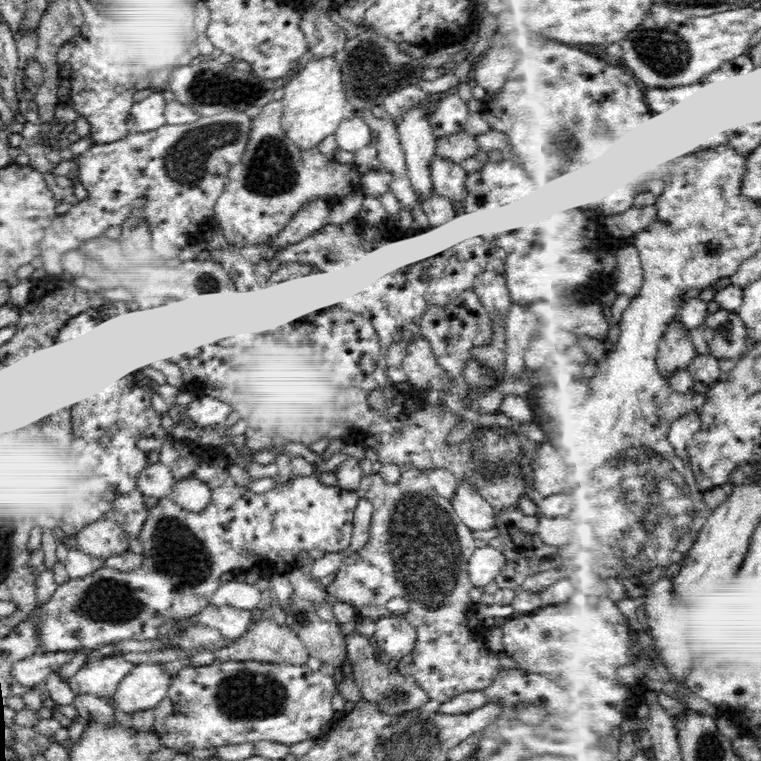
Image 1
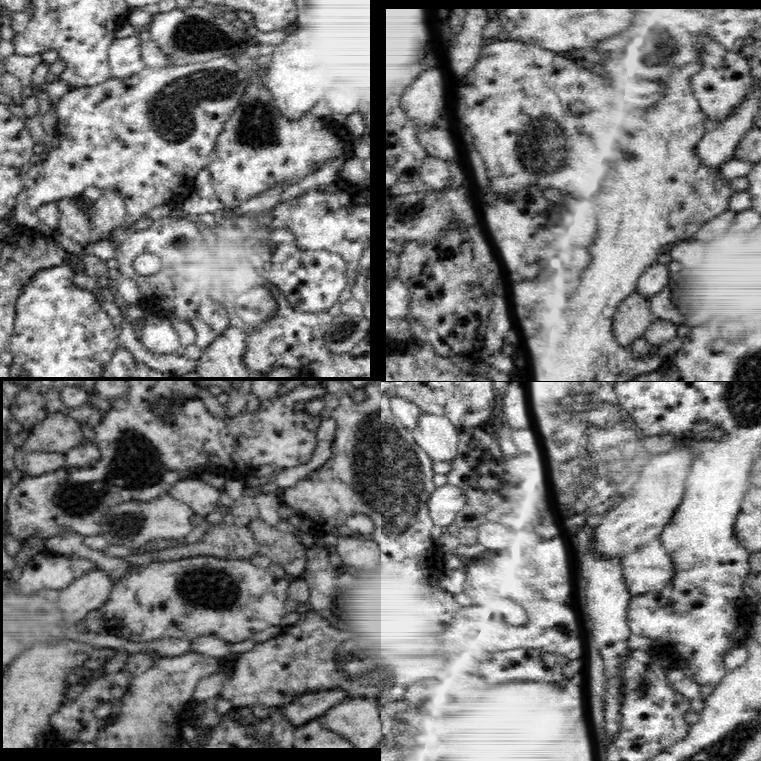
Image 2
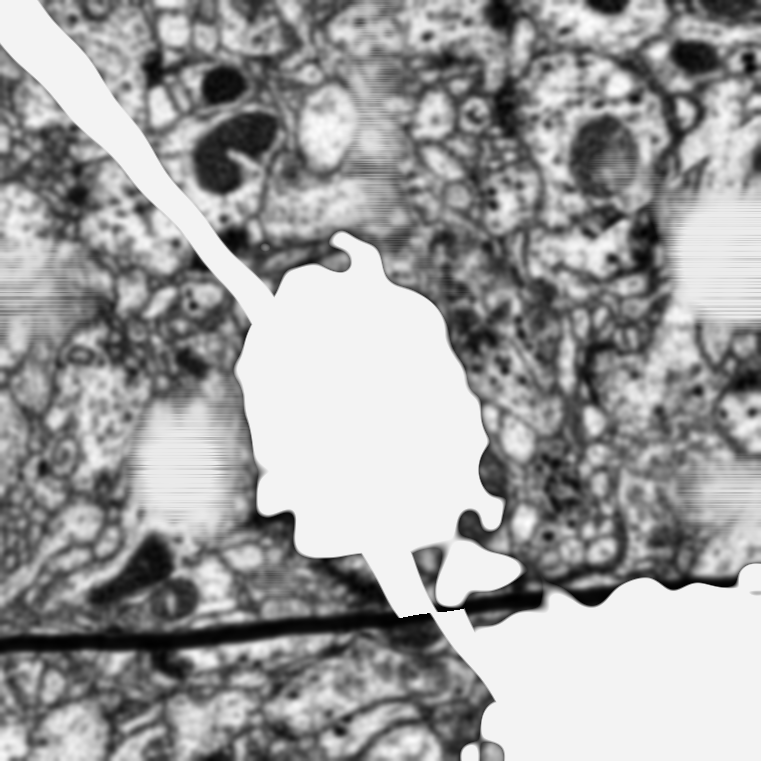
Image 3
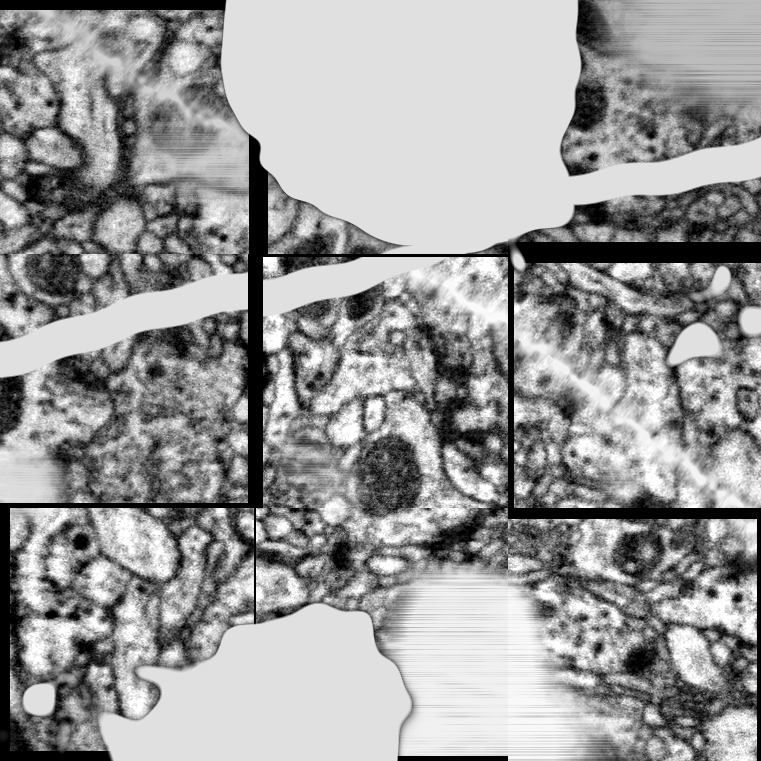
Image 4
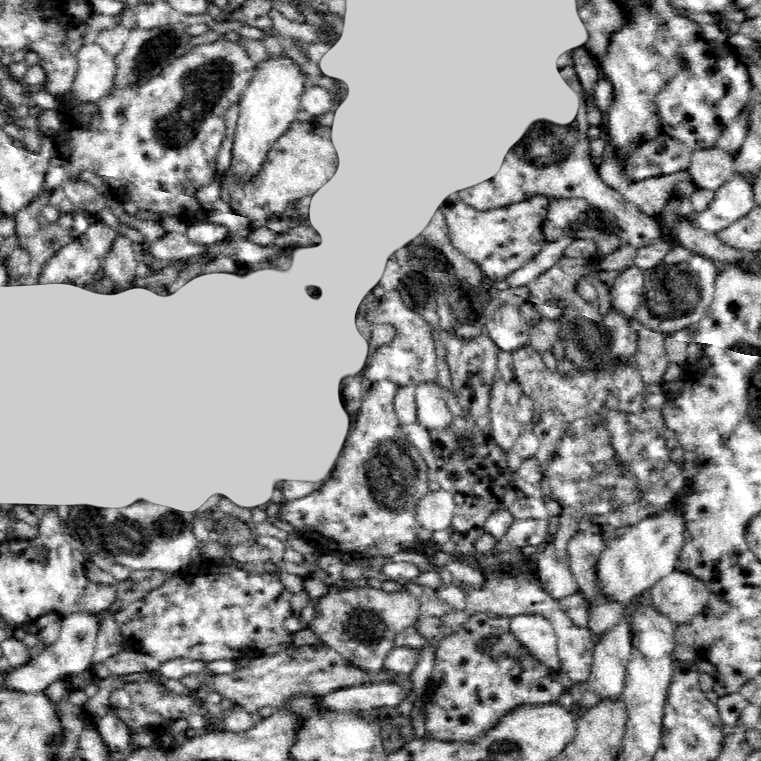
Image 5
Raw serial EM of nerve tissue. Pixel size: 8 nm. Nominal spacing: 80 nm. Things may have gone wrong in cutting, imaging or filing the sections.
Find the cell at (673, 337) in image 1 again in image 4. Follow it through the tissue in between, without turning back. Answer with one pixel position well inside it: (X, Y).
(110, 294)

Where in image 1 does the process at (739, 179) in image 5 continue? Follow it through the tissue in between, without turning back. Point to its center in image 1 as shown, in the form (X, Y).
(760, 312)

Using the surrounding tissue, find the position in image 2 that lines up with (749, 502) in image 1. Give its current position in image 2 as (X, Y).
(694, 448)

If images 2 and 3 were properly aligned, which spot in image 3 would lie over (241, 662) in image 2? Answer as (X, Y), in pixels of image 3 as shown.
(291, 689)

